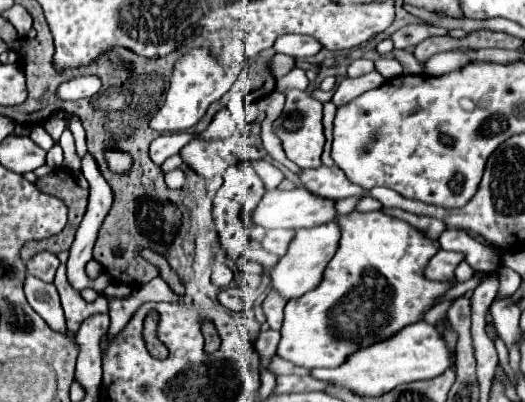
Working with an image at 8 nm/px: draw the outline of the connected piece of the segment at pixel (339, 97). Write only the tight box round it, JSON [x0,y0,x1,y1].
[332,71,384,107]

